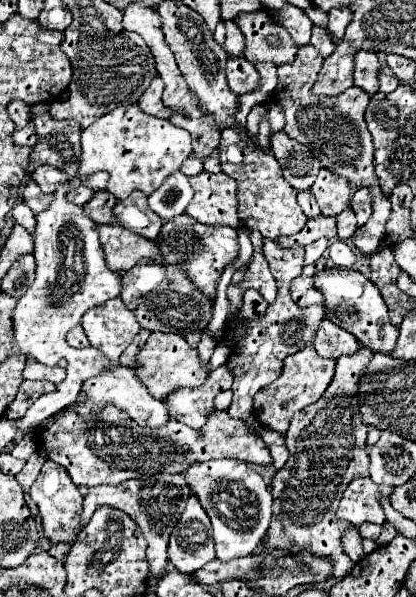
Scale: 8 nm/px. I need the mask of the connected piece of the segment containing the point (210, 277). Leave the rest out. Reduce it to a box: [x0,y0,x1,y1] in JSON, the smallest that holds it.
[157,213,239,301]

